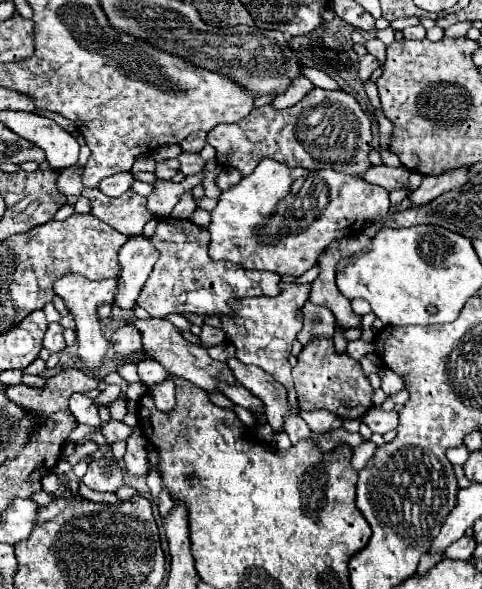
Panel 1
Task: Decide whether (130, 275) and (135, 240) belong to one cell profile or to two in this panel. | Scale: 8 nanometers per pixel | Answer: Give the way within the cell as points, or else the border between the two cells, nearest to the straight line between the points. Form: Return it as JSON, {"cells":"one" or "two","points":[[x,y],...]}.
{"cells":"one","points":[[127,262]]}

